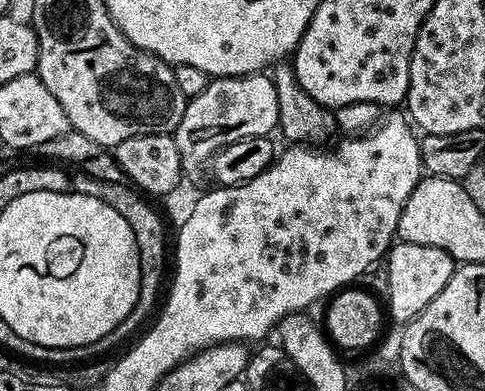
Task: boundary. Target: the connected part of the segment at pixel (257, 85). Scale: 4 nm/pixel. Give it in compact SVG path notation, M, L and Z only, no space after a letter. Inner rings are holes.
M268 74L254 76L221 76L209 79L202 94L188 100L175 130L178 154L182 158L185 173L192 174L195 168L209 163L220 148L238 142L247 136L268 136L277 131L278 94L272 77Z

